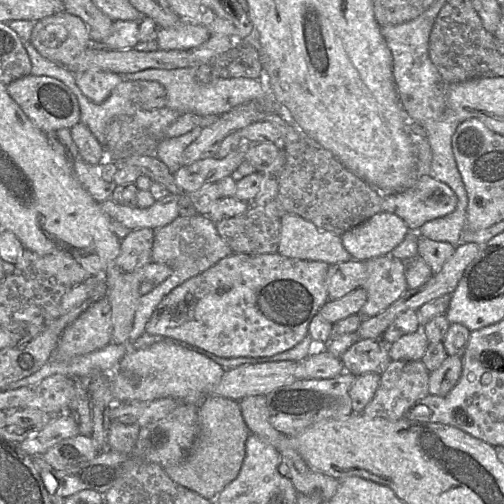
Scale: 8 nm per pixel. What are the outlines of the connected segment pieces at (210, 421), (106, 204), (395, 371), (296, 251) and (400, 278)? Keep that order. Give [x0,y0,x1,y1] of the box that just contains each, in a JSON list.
[[165,396,251,501],[100,193,179,230],[362,360,429,421],[277,213,352,265],[358,255,406,317]]

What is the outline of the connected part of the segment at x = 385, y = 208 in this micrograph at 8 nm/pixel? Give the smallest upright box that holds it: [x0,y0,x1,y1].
[382,175,458,232]

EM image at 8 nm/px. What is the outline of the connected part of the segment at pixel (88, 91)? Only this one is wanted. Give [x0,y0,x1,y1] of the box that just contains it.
[74,70,123,104]

